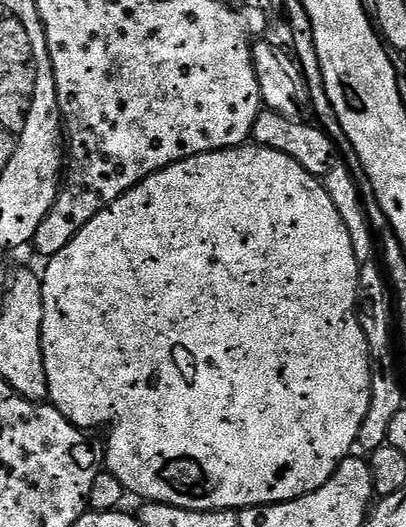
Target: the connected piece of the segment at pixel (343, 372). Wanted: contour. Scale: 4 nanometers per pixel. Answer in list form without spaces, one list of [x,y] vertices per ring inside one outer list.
[[[255,144],[235,146],[233,150],[215,150],[209,154],[199,154],[193,158],[187,158],[176,162],[149,178],[144,178],[134,188],[130,188],[114,204],[110,204],[62,252],[58,252],[52,258],[47,259],[45,270],[42,270],[42,300],[44,311],[42,312],[42,356],[46,364],[46,384],[48,385],[48,402],[55,406],[58,412],[70,424],[81,428],[88,426],[112,425],[112,431],[108,434],[108,451],[103,451],[102,458],[108,461],[107,473],[113,474],[123,484],[129,495],[137,494],[144,502],[162,502],[174,504],[174,508],[186,508],[187,510],[247,510],[249,506],[269,506],[275,502],[286,500],[298,500],[326,484],[334,476],[337,468],[344,463],[344,459],[353,453],[360,437],[362,420],[366,420],[366,412],[370,408],[370,384],[372,383],[372,354],[368,351],[368,341],[360,331],[360,315],[358,313],[358,295],[360,292],[360,267],[361,259],[356,257],[354,244],[350,240],[350,232],[338,212],[334,208],[334,200],[330,200],[328,190],[323,181],[316,178],[302,164],[298,164],[293,158],[280,152],[274,152],[270,148],[262,148]]]

